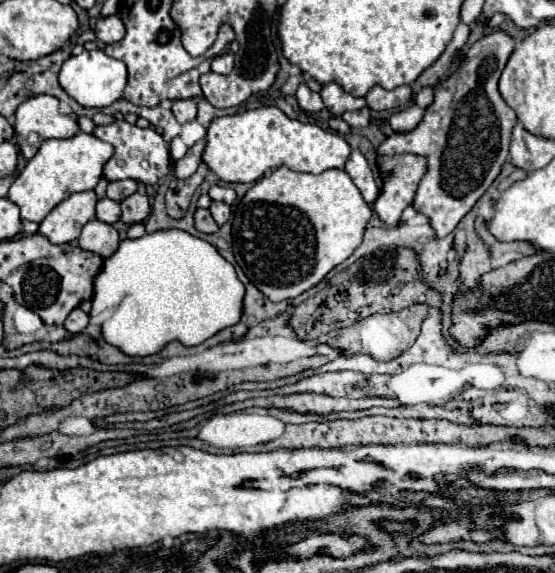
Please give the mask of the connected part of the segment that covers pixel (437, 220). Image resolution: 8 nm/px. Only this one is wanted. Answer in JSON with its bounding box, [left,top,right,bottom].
[378,29,516,237]

